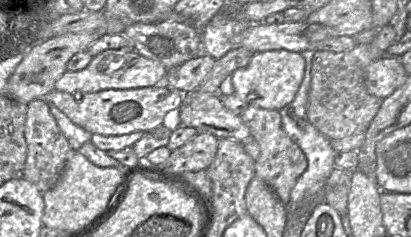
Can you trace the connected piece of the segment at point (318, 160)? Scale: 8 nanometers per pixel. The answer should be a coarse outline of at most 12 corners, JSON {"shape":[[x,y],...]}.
{"shape":[[314,51],[301,52],[304,76],[279,109],[284,132],[307,159],[290,201],[324,188],[336,150],[307,117]]}

